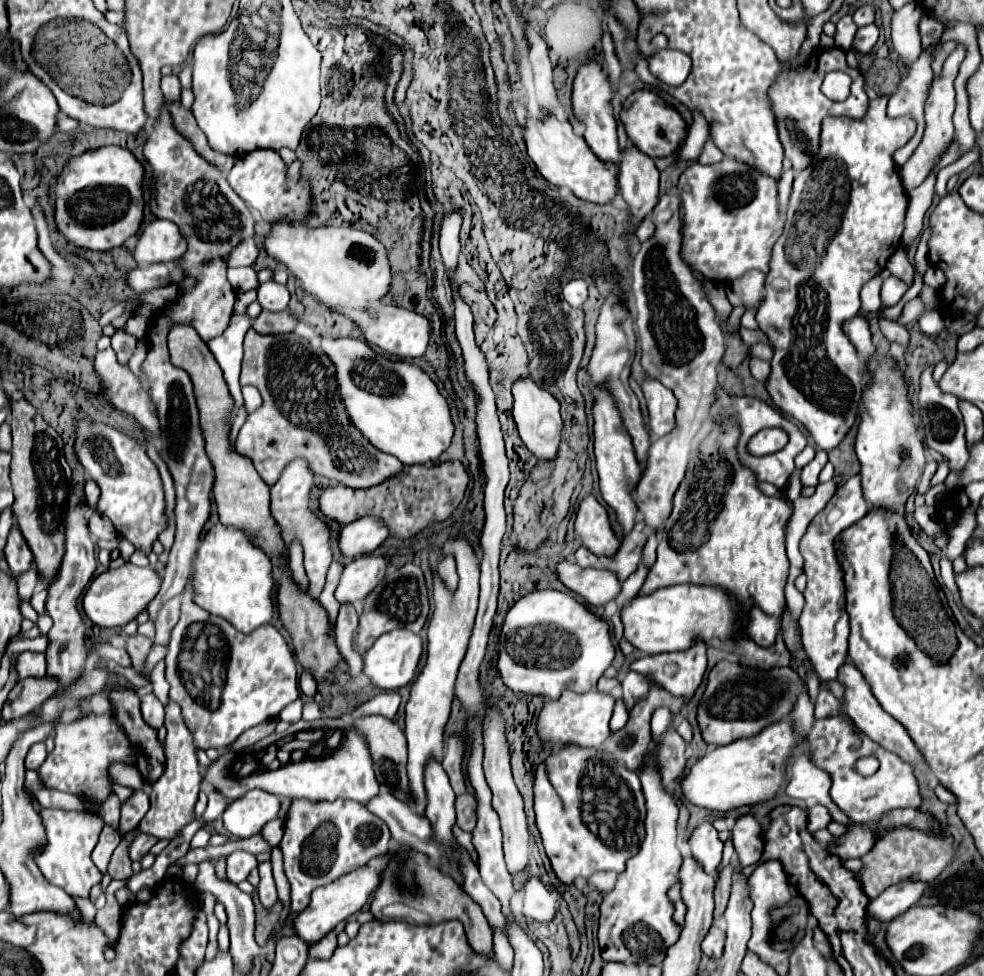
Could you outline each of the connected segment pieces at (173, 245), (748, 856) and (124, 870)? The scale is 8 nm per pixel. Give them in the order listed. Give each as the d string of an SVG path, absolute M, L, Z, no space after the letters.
M155 220L145 226L139 236L133 258L137 264L157 264L157 262L175 262L181 260L187 252L187 242L179 232L177 224L169 220Z
M745 814L733 826L733 844L741 868L755 866L763 854L763 830L753 814Z
M133 830L127 836L123 836L121 844L113 852L113 858L111 858L111 864L109 864L109 876L113 880L125 880L125 878L131 878L133 876L131 858L127 856L127 844L131 844L131 840L135 840L137 834L139 834L139 830Z

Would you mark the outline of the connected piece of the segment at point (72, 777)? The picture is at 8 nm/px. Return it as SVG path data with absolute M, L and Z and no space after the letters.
M109 710L101 716L87 714L81 720L59 724L55 734L55 750L47 756L37 772L49 788L57 788L69 794L93 792L99 800L105 800L111 792L111 780L107 776L107 768L111 762L133 764L133 746L129 744L125 732L113 720L113 712Z

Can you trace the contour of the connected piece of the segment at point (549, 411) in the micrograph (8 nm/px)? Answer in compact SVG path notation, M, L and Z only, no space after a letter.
M533 376L519 378L513 384L513 418L519 428L519 436L523 438L525 446L537 456L537 458L555 458L557 446L559 446L559 436L563 428L563 420L559 416L559 402L555 396L551 396L541 384L533 380Z

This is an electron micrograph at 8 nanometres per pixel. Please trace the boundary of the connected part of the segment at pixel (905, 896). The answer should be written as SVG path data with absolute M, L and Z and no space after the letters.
M899 882L891 888L887 888L883 894L879 894L875 900L871 900L867 914L869 918L877 920L893 920L893 916L899 916L907 912L909 908L919 904L919 896L927 892L929 882Z

